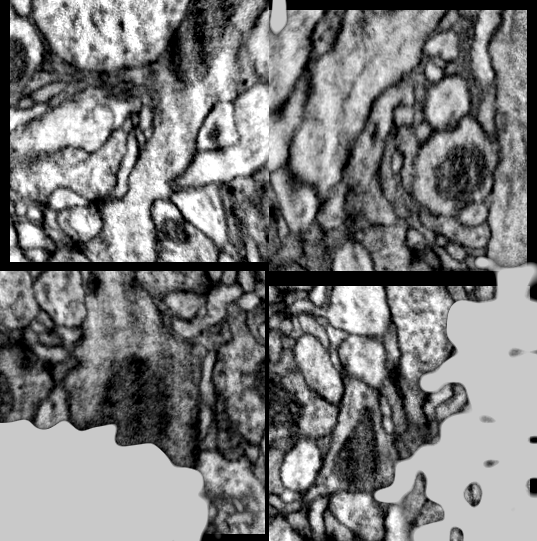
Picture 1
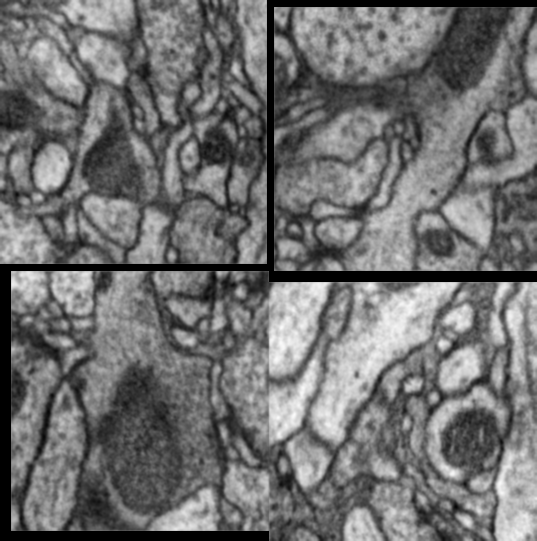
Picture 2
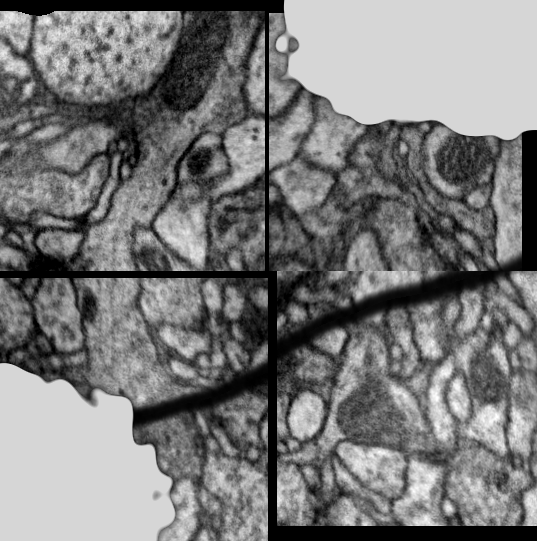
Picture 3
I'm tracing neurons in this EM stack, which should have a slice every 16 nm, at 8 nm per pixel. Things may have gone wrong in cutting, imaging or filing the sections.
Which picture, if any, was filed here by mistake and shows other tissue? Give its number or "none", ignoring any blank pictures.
none

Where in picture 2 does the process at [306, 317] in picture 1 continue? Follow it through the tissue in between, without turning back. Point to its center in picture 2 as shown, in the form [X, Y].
[49, 28]

